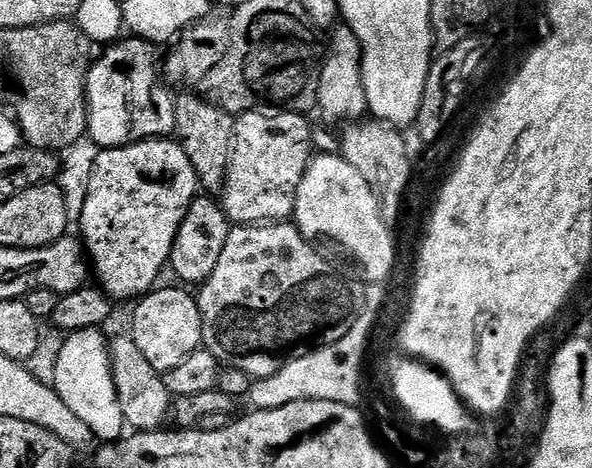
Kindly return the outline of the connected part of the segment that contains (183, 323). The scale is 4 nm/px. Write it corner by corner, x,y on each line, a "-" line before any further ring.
160,286
142,296
134,304
135,316
132,317
129,328
130,337
137,349
141,349
145,361
149,361
149,365
153,365
153,369
160,373
181,365
189,353
200,350
203,342
203,322
198,298
192,292
191,295
187,292
190,290
174,286

